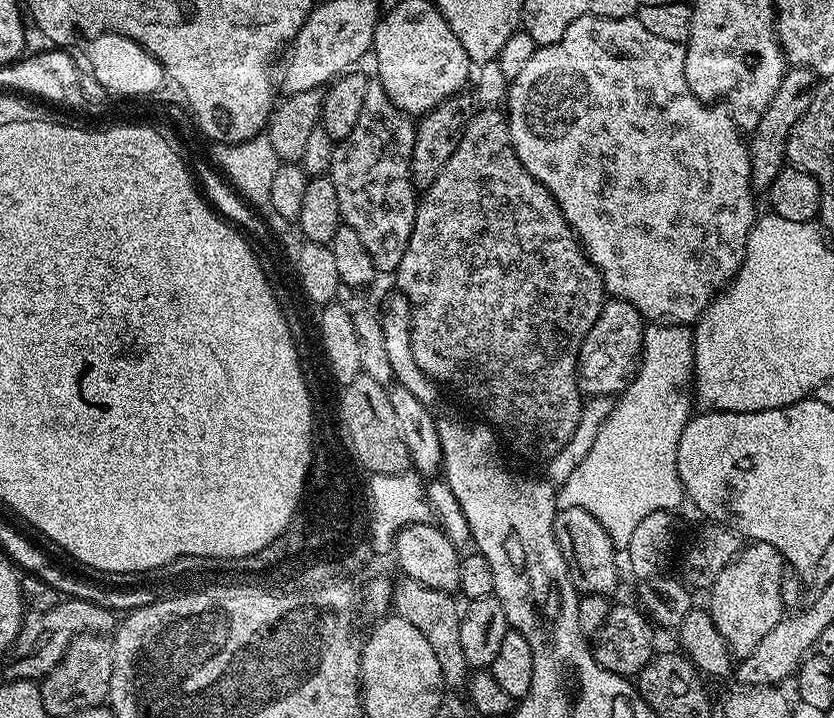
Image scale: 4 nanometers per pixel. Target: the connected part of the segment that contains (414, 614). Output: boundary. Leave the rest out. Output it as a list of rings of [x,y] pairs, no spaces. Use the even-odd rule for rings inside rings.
[[[407,578],[401,579],[400,584],[393,587],[392,610],[412,626],[417,627],[438,658],[438,666],[442,666],[442,678],[449,689],[463,689],[468,683],[470,669],[466,662],[466,654],[462,651],[460,606],[454,602],[455,597],[447,592],[434,590],[432,587],[422,586]]]

